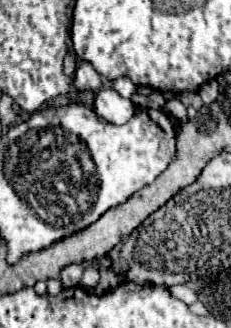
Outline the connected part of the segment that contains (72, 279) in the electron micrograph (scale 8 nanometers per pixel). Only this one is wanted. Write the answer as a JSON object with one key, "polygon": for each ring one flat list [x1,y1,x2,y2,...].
{"polygon":[[85,262,85,264,73,264,73,266,67,266,63,272,61,272,61,282,65,288,69,286,79,286,81,282,81,274,83,274,83,268,85,266,97,266,95,262]]}

